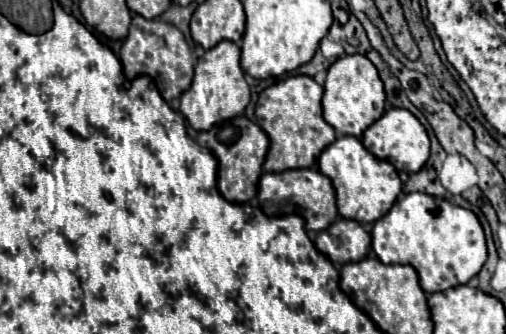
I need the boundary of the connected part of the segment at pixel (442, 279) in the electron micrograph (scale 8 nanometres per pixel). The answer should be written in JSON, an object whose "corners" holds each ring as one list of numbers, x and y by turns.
{"corners":[[424,192,400,196,392,210,374,222,372,250,384,264,414,266,426,294,466,284,480,272,488,258,484,228,476,214]]}

